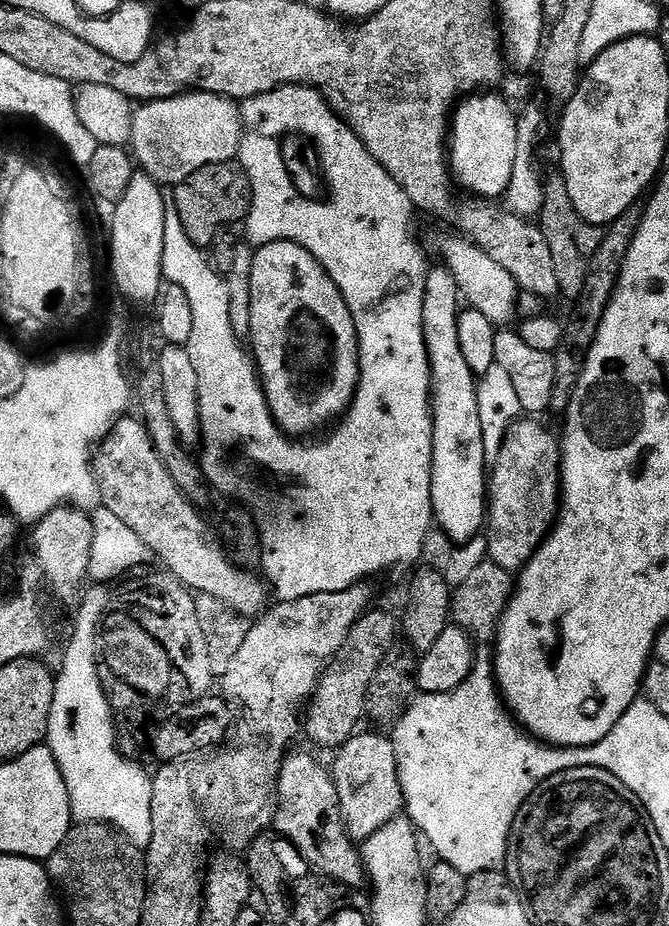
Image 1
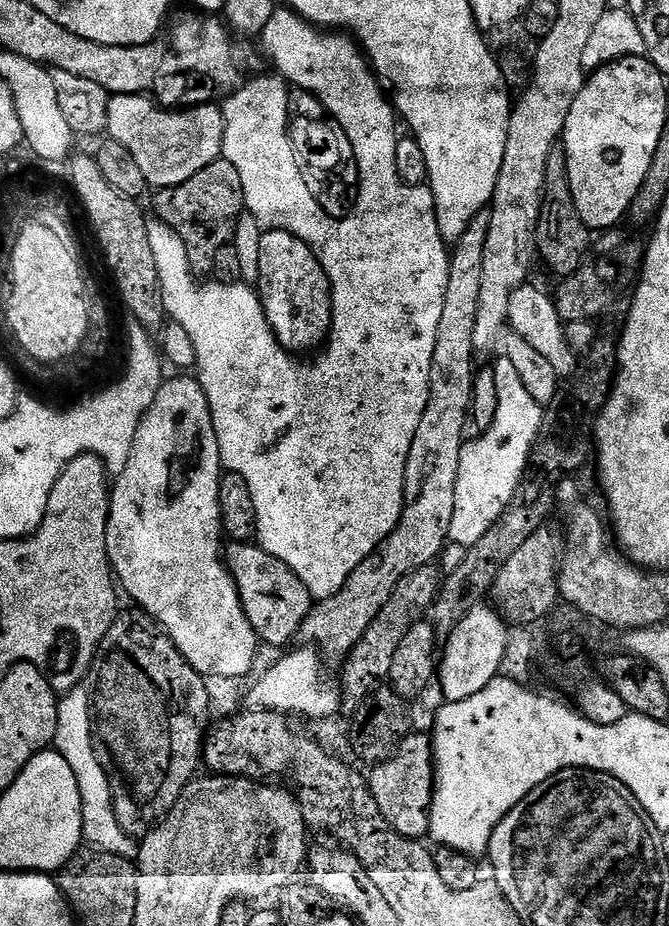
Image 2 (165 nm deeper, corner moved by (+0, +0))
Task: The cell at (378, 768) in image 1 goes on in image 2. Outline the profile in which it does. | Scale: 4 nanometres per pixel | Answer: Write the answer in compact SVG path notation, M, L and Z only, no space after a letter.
M419 730L413 731L389 760L375 765L371 772L367 782L372 787L372 797L374 802L378 802L378 810L384 817L385 825L403 836L427 837L434 787L431 735L424 733L423 736Z

